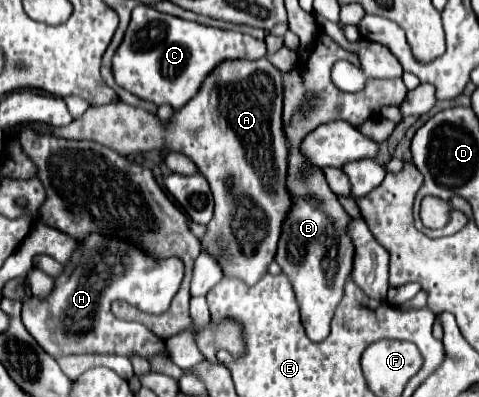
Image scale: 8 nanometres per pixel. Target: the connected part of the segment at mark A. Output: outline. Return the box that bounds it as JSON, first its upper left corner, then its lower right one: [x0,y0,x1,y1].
[22,67,290,285]

